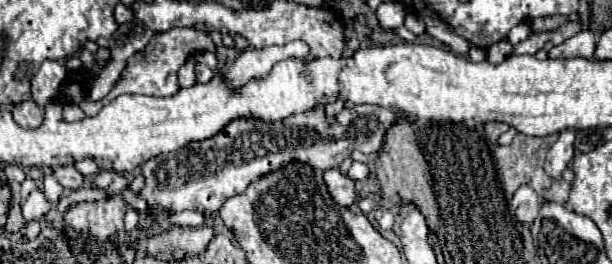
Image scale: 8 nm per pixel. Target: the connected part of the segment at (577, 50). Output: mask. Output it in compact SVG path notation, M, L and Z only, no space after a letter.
M580 31L574 37L566 39L564 43L552 47L548 51L550 59L562 59L562 57L584 57L584 59L594 59L594 49L596 49L596 39L590 31Z

